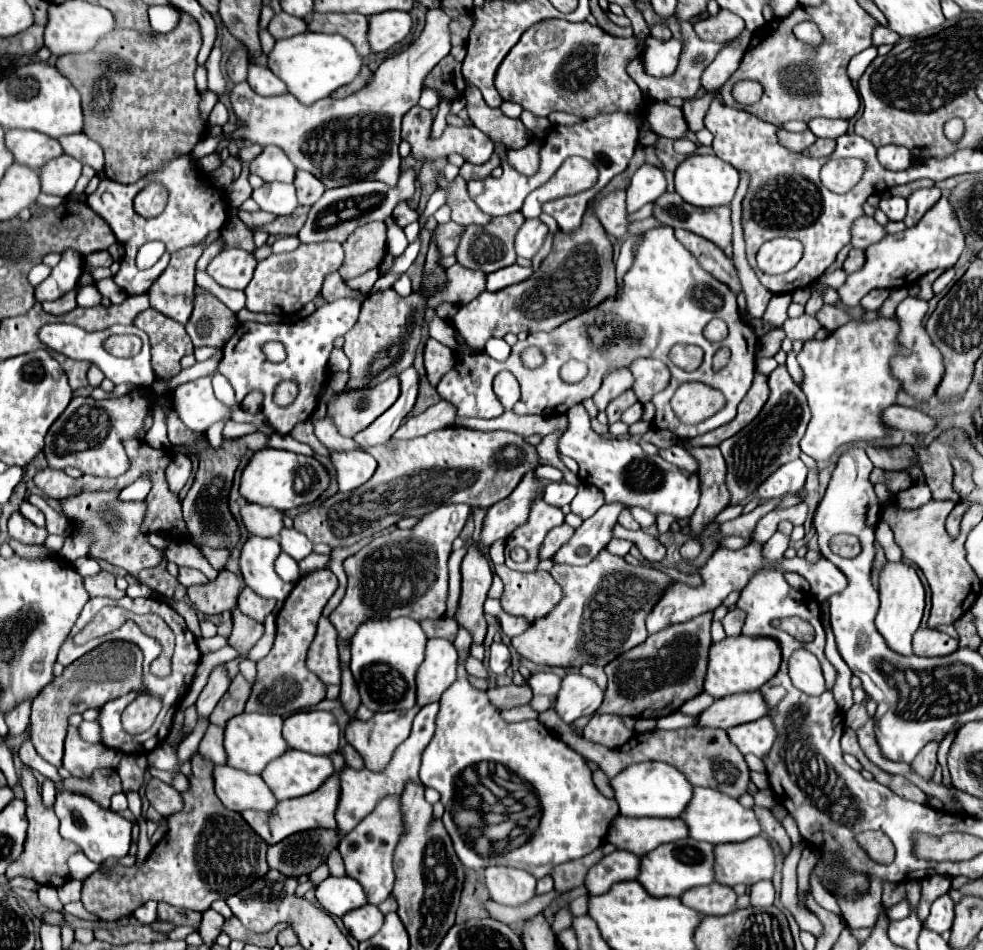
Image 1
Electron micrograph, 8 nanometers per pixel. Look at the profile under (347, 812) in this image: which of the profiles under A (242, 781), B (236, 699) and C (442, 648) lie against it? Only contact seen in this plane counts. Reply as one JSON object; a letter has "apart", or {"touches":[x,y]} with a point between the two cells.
{"A":"apart","B":"apart","C":{"touches":[430,703]}}

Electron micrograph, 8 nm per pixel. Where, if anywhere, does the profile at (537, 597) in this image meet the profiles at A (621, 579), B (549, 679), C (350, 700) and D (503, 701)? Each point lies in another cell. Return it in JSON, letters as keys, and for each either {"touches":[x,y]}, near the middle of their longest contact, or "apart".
{"A":{"touches":[559,598]},"B":"apart","C":"apart","D":"apart"}

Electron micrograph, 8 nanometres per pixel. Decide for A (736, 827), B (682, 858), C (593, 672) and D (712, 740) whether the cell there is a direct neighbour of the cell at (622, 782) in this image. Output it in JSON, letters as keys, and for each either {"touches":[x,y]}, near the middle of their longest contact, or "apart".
{"A":{"touches":[688,803]},"B":"apart","C":"apart","D":{"touches":[657,761]}}

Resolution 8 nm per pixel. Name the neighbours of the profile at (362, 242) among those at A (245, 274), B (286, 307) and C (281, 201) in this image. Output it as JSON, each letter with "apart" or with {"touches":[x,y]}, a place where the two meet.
{"A":"apart","B":{"touches":[343,257]},"C":"apart"}

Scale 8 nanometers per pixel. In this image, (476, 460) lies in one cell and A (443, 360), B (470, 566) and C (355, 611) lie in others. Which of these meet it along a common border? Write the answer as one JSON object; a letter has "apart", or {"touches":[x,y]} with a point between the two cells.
{"A":"apart","B":"apart","C":{"touches":[444,505]}}

